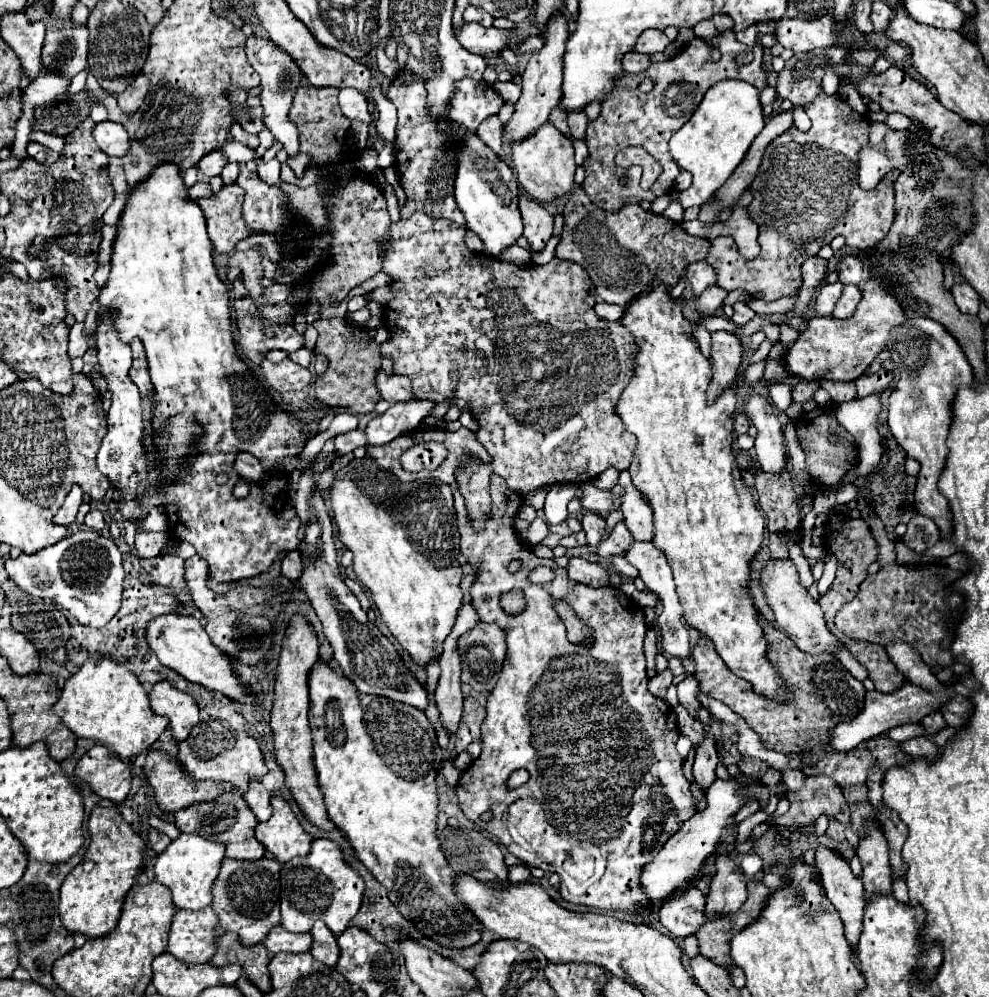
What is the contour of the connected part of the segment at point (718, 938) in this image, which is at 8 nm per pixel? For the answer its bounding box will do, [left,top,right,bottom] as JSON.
[695,879,767,967]

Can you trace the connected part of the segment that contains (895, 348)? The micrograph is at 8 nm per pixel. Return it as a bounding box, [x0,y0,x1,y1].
[887,317,973,535]

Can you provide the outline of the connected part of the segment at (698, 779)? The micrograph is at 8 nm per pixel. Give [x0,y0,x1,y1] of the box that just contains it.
[693,739,719,799]

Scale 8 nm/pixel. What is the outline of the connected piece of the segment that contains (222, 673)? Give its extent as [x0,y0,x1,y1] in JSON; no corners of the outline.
[145,613,253,703]

